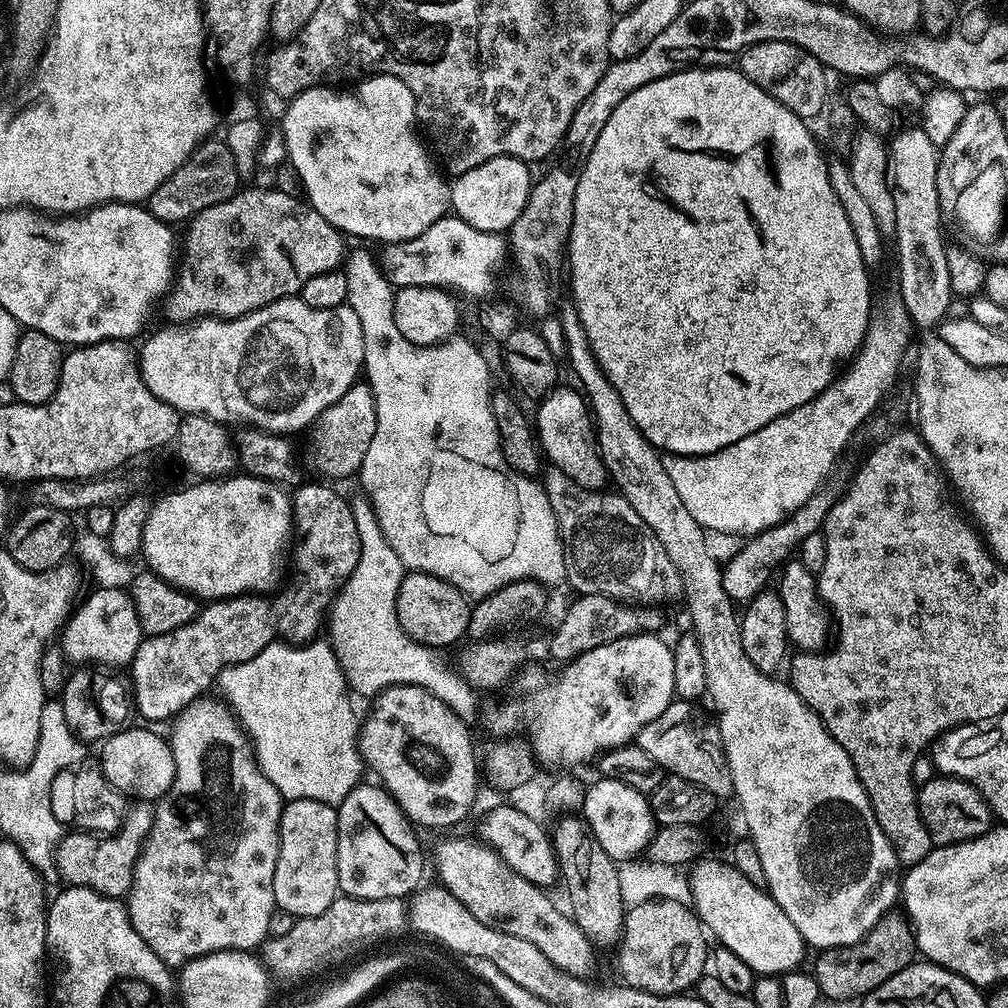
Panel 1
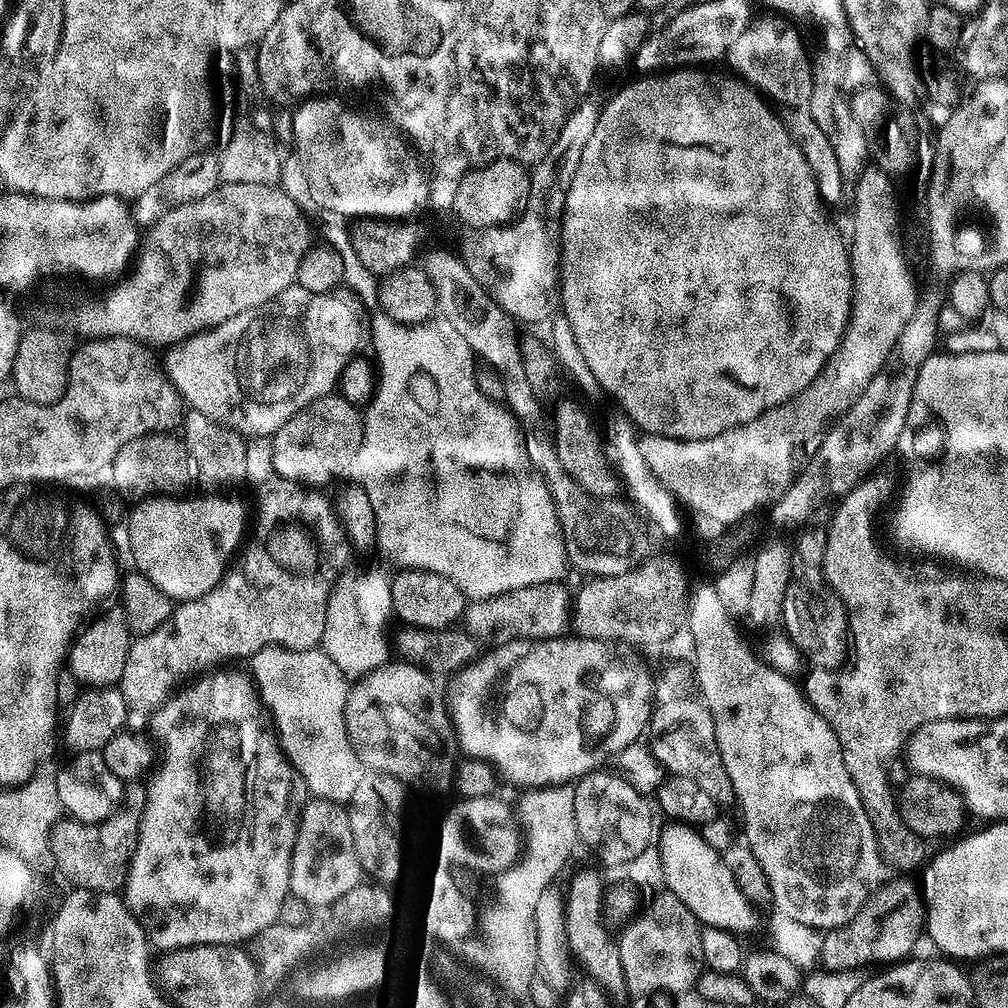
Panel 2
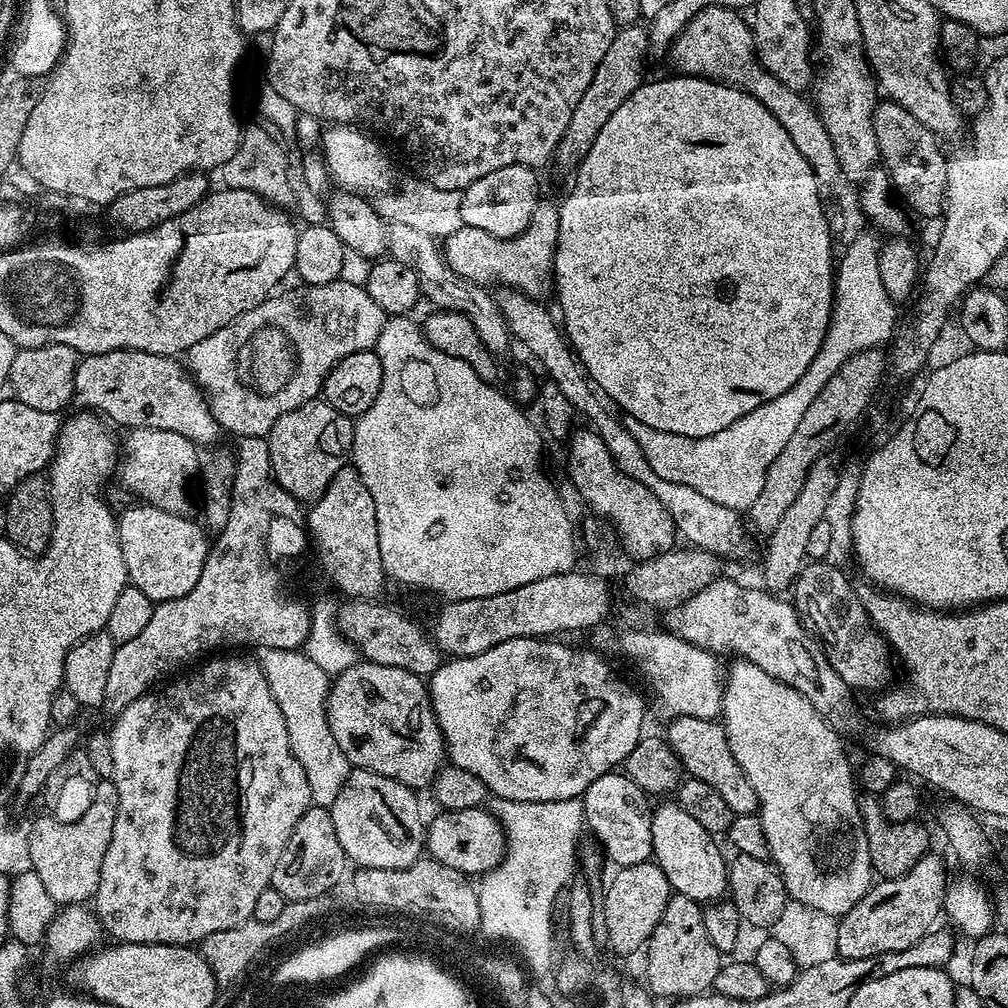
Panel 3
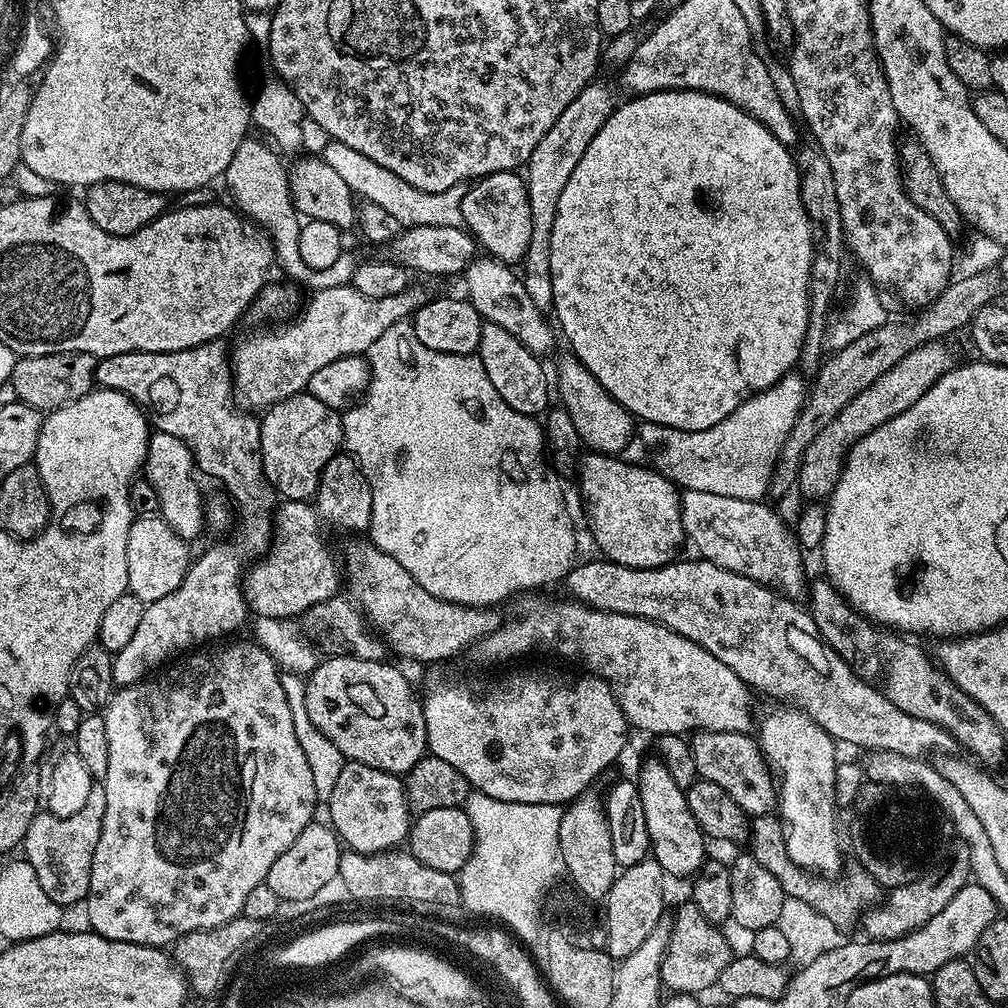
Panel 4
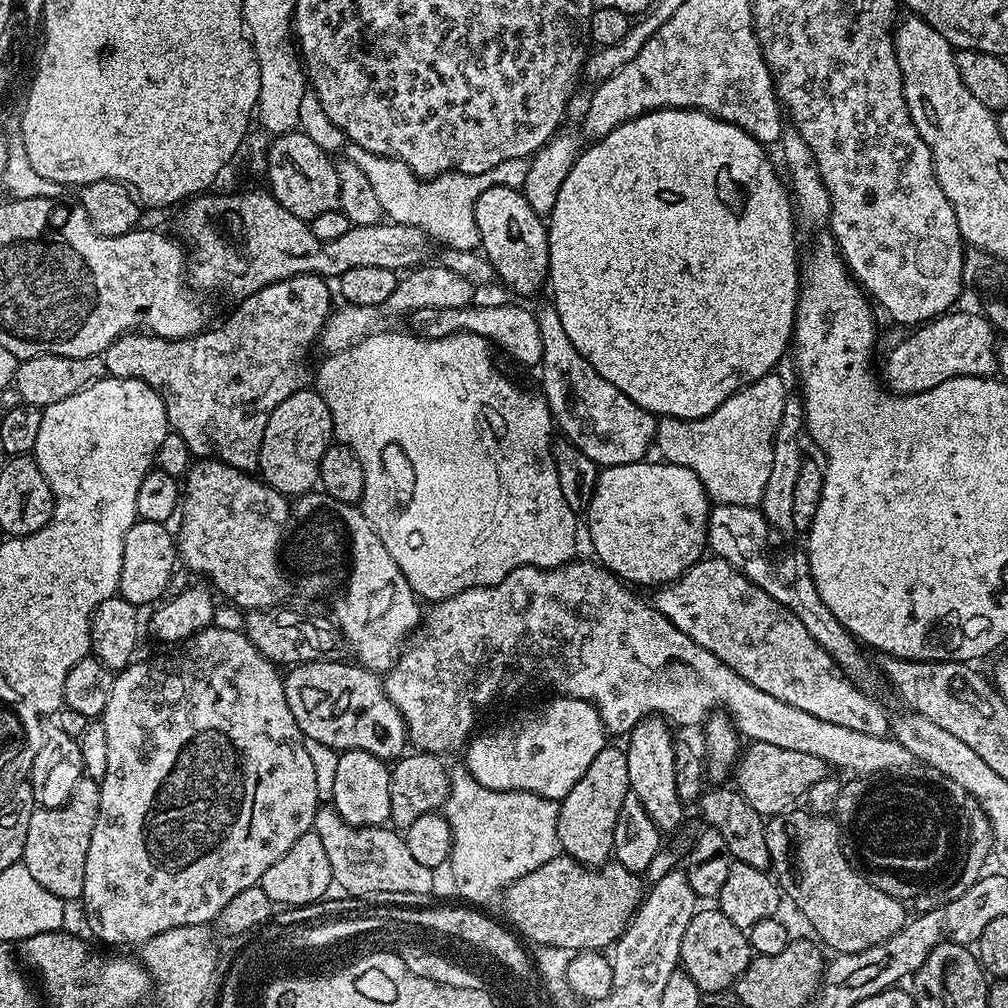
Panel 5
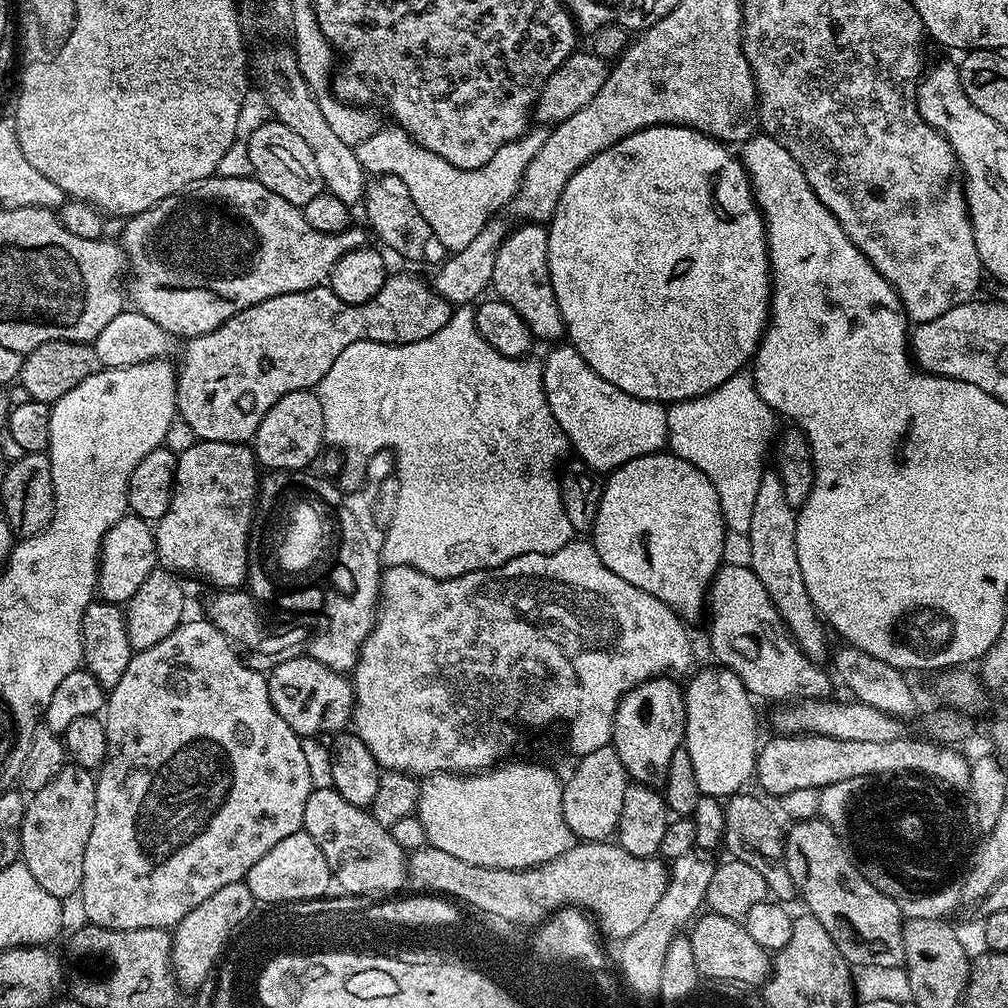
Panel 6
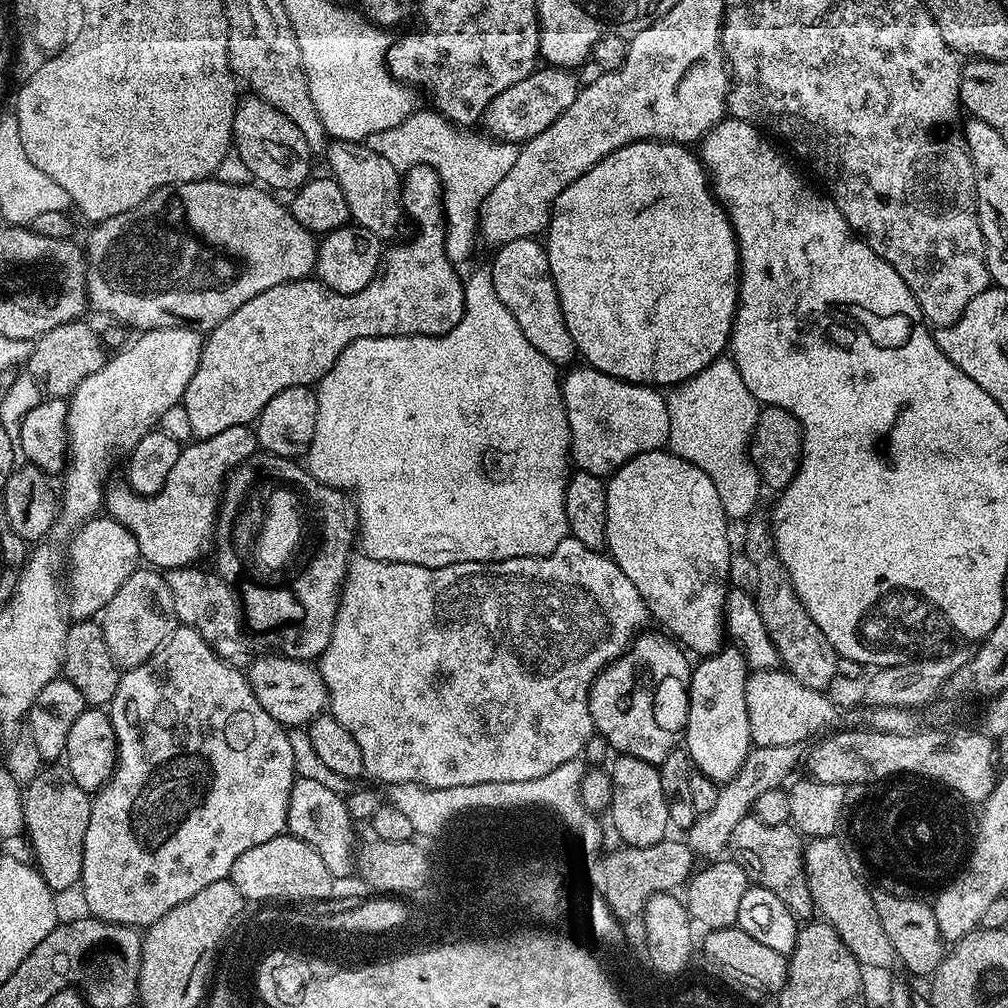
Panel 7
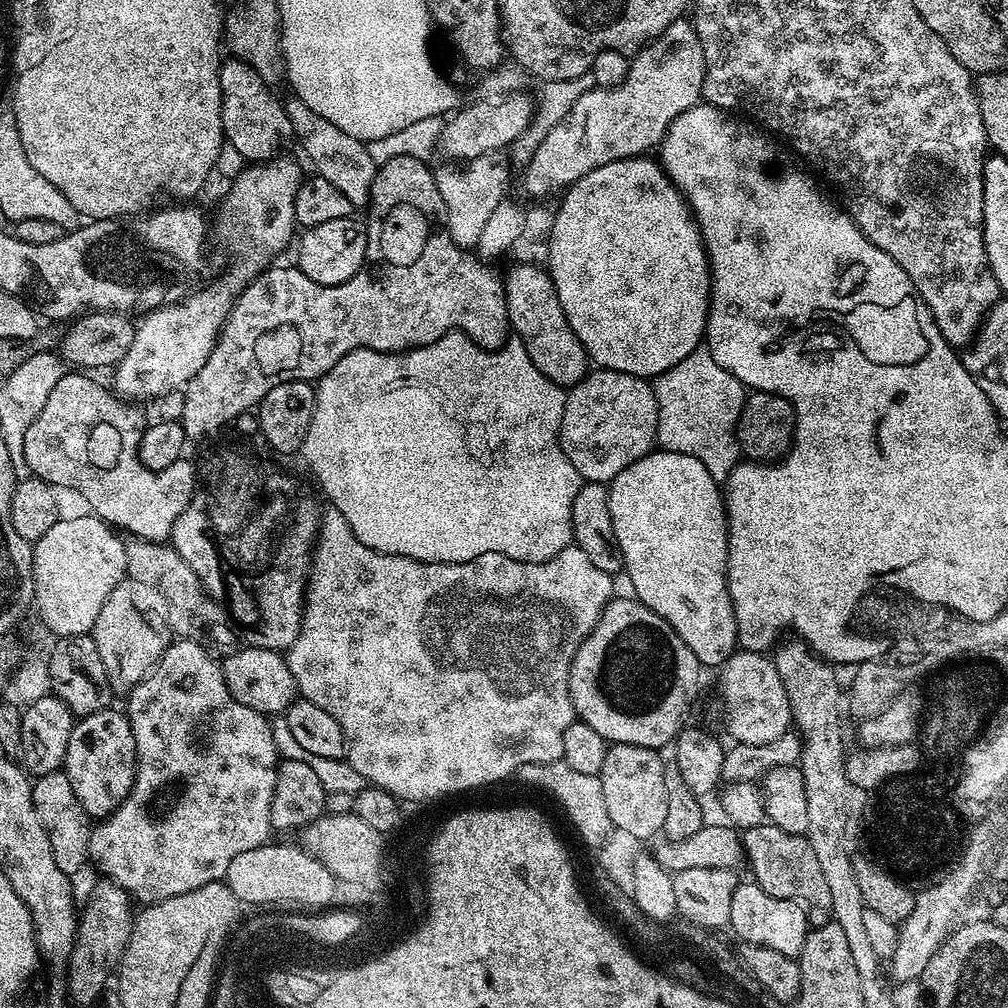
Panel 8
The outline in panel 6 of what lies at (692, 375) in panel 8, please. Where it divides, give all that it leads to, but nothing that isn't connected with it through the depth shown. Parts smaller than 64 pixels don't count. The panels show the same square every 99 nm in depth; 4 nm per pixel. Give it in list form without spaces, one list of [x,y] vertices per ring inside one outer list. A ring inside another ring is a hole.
[[[737,374],[731,376],[722,386],[718,386],[705,396],[693,400],[678,400],[675,404],[667,405],[668,409],[668,443],[672,455],[690,462],[714,486],[718,494],[720,509],[724,515],[724,522],[729,533],[740,532],[747,534],[750,530],[750,518],[753,517],[754,498],[757,497],[758,484],[766,469],[764,463],[764,447],[773,439],[776,428],[776,416],[772,413],[773,405],[758,394],[756,383],[751,375]]]

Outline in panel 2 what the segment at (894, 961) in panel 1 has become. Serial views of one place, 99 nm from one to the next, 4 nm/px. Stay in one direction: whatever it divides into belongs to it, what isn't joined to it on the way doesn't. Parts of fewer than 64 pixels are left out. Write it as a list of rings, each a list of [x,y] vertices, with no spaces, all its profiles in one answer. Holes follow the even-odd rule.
[[[895,878],[889,879],[887,883],[885,883],[884,887],[880,889],[879,892],[876,893],[875,896],[872,897],[871,900],[865,904],[864,909],[857,914],[855,920],[852,921],[851,924],[847,924],[842,928],[837,930],[828,930],[823,933],[822,939],[820,941],[820,956],[819,956],[819,967],[826,972],[856,972],[857,970],[863,970],[862,968],[868,968],[871,964],[880,964],[876,966],[891,966],[901,960],[907,960],[909,957],[913,955],[912,952],[916,948],[916,943],[919,942],[920,936],[922,940],[922,933],[925,931],[926,928],[926,906],[922,901],[922,892],[919,887],[916,888],[914,885],[911,884],[911,879],[908,878],[896,878],[900,880],[895,880]]]

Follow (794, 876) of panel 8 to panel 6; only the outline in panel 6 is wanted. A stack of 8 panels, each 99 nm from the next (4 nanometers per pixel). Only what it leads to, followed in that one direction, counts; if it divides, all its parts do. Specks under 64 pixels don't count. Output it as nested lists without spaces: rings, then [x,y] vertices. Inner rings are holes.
[[[737,794],[727,797],[724,804],[724,838],[723,847],[728,847],[727,855],[733,860],[746,862],[746,866],[754,866],[758,874],[766,882],[769,893],[777,901],[788,902],[797,895],[790,871],[784,862],[785,833],[780,830],[780,824],[772,817],[772,812],[756,796]]]

